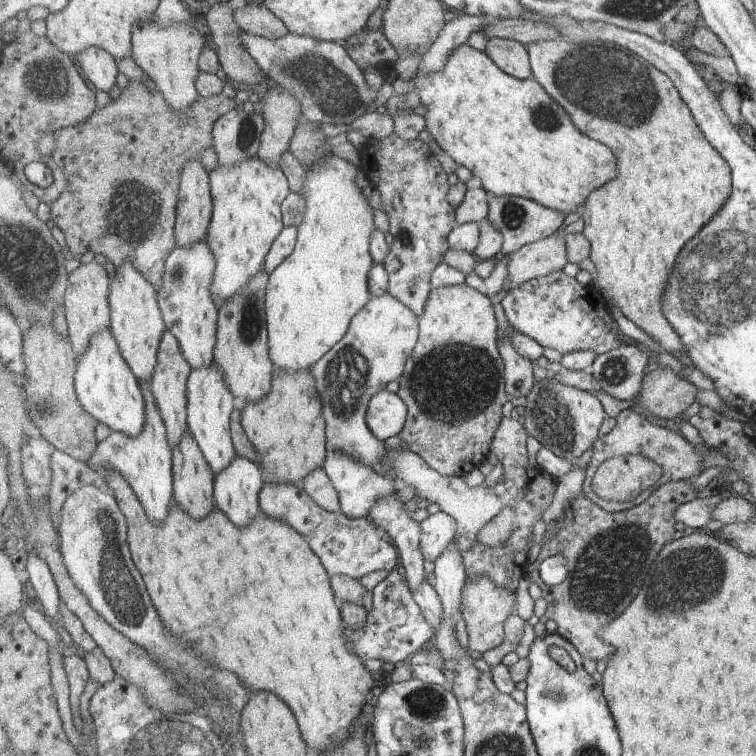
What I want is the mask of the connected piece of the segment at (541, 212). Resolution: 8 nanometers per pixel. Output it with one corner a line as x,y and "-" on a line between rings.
492,196
490,198
490,212
487,220
493,227
496,227
496,230
499,230
504,235
501,256
505,256
518,252
526,245
551,236
563,224
565,215
561,211
546,208
535,200
513,196

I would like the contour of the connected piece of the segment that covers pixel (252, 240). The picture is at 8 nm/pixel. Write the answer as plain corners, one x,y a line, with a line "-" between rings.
260,156
249,158
234,166
220,166
210,172
211,195
214,199
214,214
207,240
215,260
212,294
217,306
223,306
232,300
250,281
264,269
266,257
279,234
286,228
282,216
282,203
289,196
287,176
279,167
271,167

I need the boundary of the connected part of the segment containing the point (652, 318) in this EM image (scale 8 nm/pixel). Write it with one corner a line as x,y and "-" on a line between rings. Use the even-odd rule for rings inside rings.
563,38
533,42
528,48
533,78
565,106
579,130
611,146
619,158
619,177
592,193
581,213
592,245
590,259
597,271
592,285
668,354
689,356
681,336
664,315
664,294
683,248
727,205
733,191
730,164
707,140
671,78
639,54
604,42
572,44

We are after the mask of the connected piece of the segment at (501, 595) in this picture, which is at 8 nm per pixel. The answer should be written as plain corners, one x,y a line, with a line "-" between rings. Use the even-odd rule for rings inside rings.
487,576
473,578
473,580
467,579
462,601
464,610
462,617
468,624
471,651
485,654
485,652
503,644
503,640
505,640
505,620
509,618
509,615
515,613
515,597
515,593
504,587
499,587
494,580
487,578

